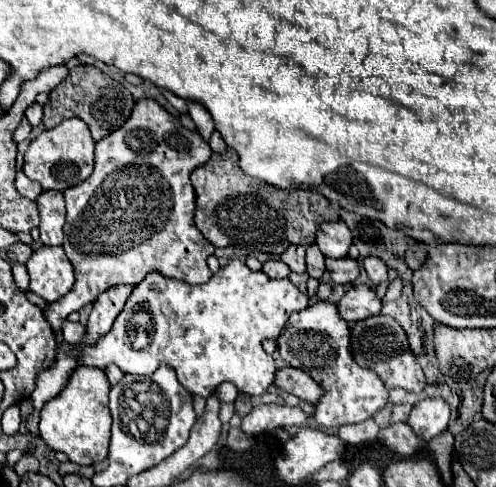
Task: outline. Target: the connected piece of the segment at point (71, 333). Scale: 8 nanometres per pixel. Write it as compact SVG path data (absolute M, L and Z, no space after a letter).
M66 319L62 323L62 333L64 333L64 341L78 343L78 337L84 335L84 325L82 323L72 323L70 319Z

